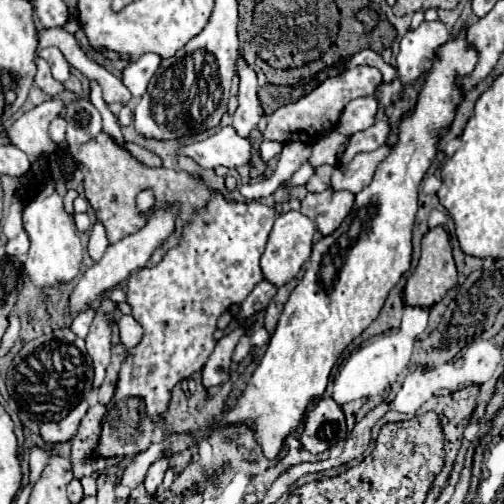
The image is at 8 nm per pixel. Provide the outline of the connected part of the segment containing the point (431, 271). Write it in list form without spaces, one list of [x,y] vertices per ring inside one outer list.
[[[439,225],[429,229],[429,233],[423,237],[421,243],[421,259],[417,269],[411,273],[411,277],[407,279],[405,285],[405,303],[415,307],[431,307],[437,301],[443,299],[443,295],[457,285],[457,269],[455,269],[455,261],[453,261],[453,253],[451,253],[451,243],[449,243],[449,235],[447,231]]]

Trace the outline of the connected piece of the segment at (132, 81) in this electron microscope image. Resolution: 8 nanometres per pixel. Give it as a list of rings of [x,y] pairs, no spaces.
[[[147,53],[147,55],[141,55],[137,61],[129,63],[125,69],[123,69],[123,85],[131,91],[133,97],[141,97],[153,77],[153,73],[157,71],[161,63],[161,57],[155,55],[155,53]]]

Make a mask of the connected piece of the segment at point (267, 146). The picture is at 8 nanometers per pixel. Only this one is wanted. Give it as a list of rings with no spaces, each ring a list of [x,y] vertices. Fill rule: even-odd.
[[[263,141],[263,143],[261,143],[261,159],[263,159],[265,163],[269,163],[275,155],[281,153],[281,149],[283,149],[281,143],[275,143],[275,141]]]

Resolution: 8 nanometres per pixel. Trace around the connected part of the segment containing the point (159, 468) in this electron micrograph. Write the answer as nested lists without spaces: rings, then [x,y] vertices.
[[[163,455],[163,459],[157,459],[157,461],[149,467],[149,471],[147,471],[147,475],[145,475],[145,481],[143,481],[147,493],[155,493],[155,491],[159,489],[161,479],[163,479],[167,467],[169,467],[169,455]]]

